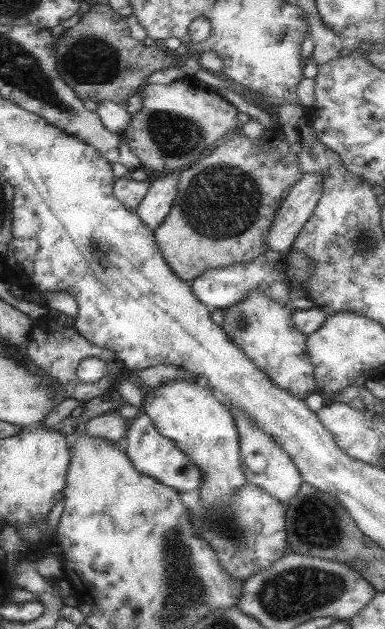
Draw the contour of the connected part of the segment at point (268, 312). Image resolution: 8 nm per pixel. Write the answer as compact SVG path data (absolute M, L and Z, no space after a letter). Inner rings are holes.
M250 291L242 301L223 309L225 317L221 325L232 342L247 355L254 366L258 366L278 388L286 390L303 401L316 393L314 366L307 346L307 336L292 322L291 304L276 302L264 291Z

